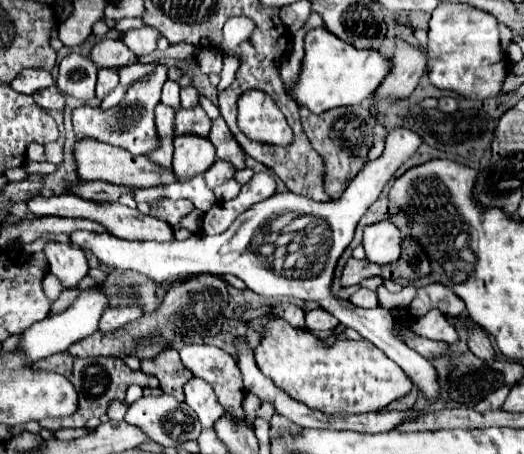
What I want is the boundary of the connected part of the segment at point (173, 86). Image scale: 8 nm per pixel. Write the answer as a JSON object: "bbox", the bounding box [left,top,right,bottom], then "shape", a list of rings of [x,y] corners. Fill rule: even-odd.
{"bbox":[162,79,180,109],"shape":[[[166,79],[166,83],[162,85],[162,103],[170,105],[174,109],[180,107],[180,85],[178,85],[178,81]]]}

